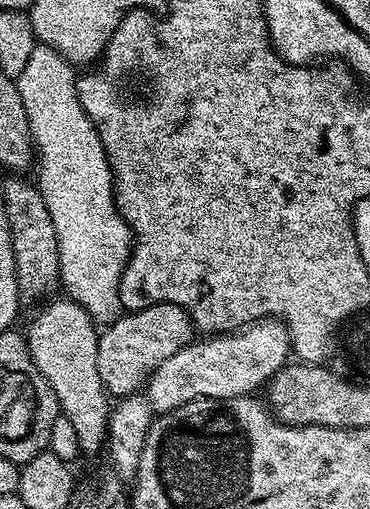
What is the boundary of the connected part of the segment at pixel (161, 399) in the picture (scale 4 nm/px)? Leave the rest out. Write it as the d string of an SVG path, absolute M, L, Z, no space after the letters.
M279 320L253 322L231 334L193 340L170 360L162 360L146 383L146 399L153 411L173 410L196 398L235 398L252 396L289 361L292 341Z

